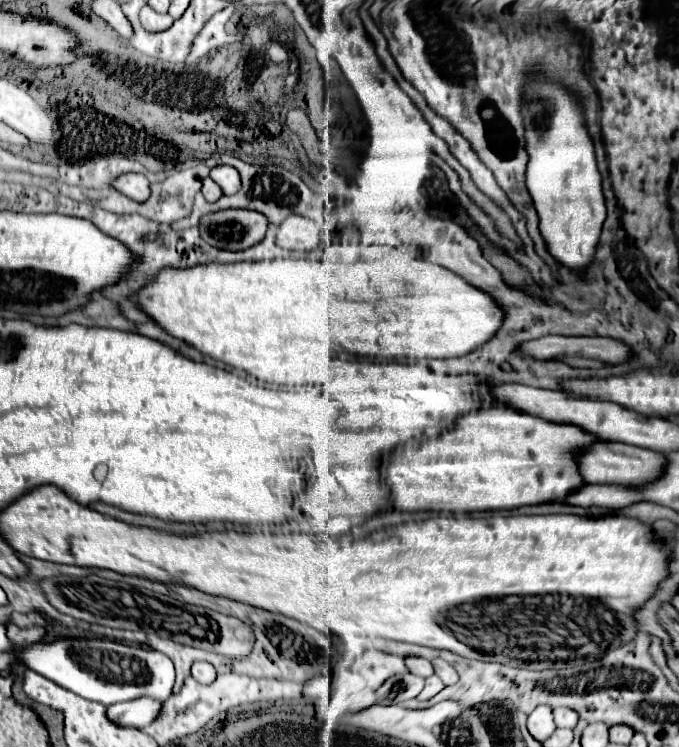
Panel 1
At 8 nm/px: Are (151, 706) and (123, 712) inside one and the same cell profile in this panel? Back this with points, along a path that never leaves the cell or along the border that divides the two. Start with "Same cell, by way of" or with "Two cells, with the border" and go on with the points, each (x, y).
Same cell, by way of (135, 708)

